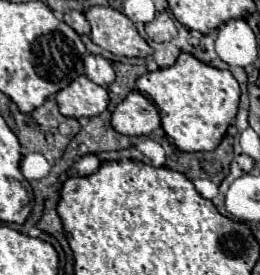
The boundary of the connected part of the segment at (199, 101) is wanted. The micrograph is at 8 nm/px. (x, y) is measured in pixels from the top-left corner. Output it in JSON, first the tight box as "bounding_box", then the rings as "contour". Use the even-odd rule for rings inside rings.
{"bounding_box":[136,54,240,152],"contour":[[[180,54],[174,66],[138,78],[136,90],[150,98],[162,118],[162,128],[182,152],[214,150],[234,122],[240,106],[240,86],[232,72],[202,64],[190,54]]]}

